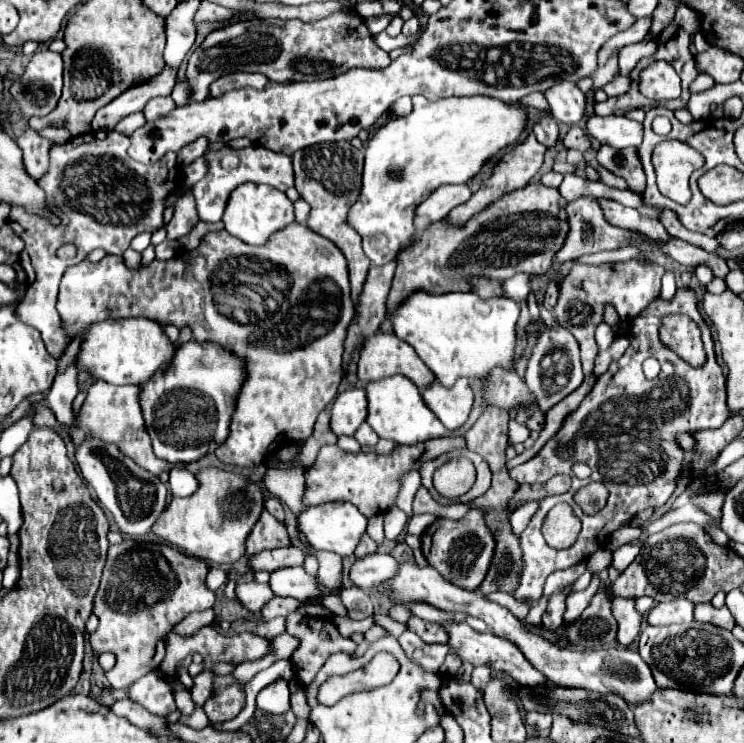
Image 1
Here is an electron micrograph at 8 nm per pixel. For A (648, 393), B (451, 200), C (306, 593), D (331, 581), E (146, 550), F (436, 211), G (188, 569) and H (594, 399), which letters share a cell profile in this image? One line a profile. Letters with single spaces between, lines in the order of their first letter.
A H
B F
C
D
E G

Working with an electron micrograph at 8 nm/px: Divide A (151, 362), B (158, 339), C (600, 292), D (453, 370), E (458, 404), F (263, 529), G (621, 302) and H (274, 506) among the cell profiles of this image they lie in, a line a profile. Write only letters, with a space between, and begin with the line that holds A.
A B
C G
D
E
F
H

